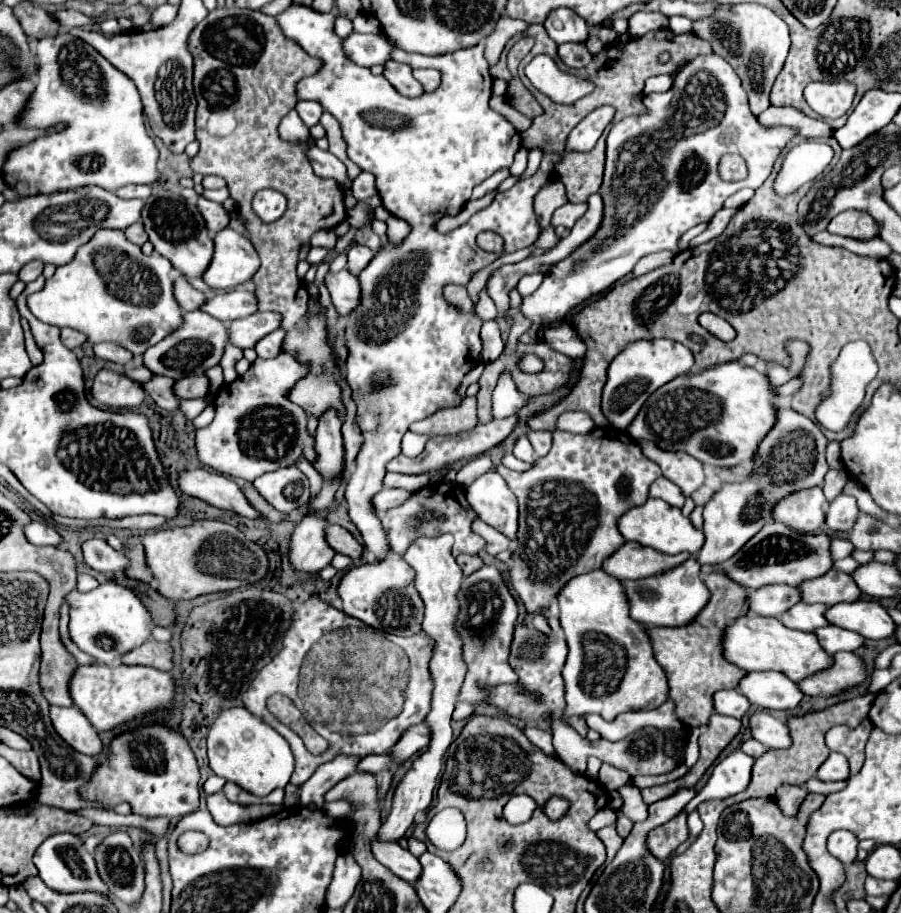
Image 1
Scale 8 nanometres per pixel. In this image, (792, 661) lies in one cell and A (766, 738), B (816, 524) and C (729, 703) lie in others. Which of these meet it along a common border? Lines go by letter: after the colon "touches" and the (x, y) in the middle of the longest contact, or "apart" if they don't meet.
A: apart
B: apart
C: apart

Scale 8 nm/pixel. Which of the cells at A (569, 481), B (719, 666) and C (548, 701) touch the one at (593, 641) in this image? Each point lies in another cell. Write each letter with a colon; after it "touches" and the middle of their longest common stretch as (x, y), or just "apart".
A: touches (572, 577)
B: touches (658, 662)
C: touches (561, 675)

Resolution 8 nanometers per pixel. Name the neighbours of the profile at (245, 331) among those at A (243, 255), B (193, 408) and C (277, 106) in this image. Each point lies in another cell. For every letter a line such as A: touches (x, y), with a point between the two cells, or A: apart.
A: apart
B: apart
C: touches (273, 313)

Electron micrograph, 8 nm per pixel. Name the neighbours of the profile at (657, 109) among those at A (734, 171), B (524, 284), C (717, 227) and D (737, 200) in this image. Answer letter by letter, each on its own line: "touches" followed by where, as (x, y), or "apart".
A: touches (735, 180)
B: touches (537, 288)
C: touches (714, 213)
D: touches (736, 192)

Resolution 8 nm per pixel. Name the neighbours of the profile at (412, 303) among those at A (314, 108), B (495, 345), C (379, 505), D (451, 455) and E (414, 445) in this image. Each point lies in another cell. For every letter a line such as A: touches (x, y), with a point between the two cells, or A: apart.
A: touches (313, 100)
B: touches (480, 340)
C: touches (371, 502)
D: touches (390, 460)
E: touches (401, 441)

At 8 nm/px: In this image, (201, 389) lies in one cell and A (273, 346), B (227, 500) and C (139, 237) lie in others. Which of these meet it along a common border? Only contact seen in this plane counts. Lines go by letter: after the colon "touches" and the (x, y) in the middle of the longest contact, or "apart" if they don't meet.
A: apart
B: apart
C: apart

